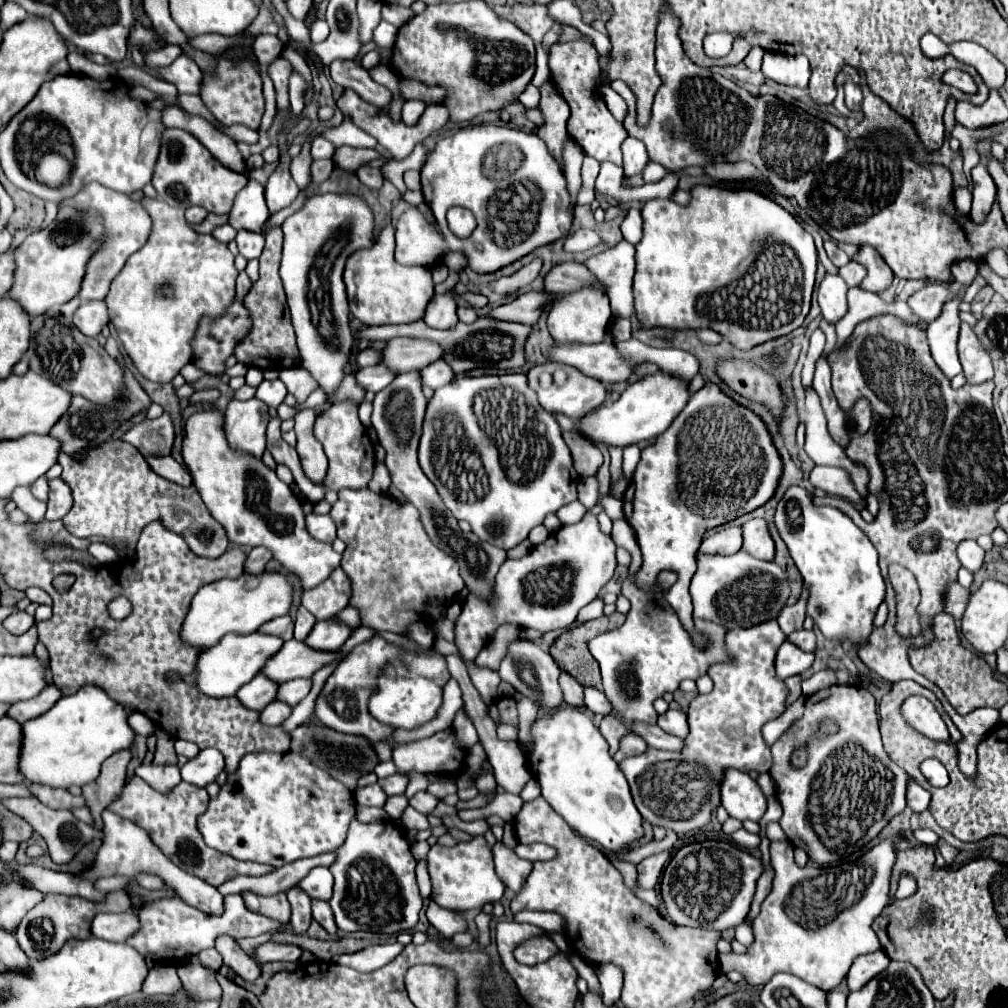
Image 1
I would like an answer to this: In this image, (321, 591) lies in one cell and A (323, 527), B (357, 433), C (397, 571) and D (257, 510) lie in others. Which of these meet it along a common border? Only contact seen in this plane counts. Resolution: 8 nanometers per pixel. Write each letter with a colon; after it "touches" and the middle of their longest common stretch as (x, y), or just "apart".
A: apart
B: apart
C: touches (350, 584)
D: touches (323, 581)

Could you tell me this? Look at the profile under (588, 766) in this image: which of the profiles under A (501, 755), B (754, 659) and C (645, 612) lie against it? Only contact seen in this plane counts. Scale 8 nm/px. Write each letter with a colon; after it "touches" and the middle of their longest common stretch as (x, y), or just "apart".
A: touches (528, 766)
B: touches (630, 790)
C: touches (606, 741)

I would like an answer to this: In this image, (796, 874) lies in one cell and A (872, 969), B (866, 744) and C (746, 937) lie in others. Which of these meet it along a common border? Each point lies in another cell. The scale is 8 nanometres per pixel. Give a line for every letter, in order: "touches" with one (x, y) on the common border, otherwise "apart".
A: touches (857, 957)
B: touches (835, 863)
C: touches (753, 933)

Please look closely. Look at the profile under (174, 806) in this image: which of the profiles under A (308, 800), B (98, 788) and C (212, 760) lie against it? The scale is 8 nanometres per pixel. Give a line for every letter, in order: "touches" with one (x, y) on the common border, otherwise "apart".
A: touches (220, 850)
B: touches (118, 795)
C: touches (193, 784)

